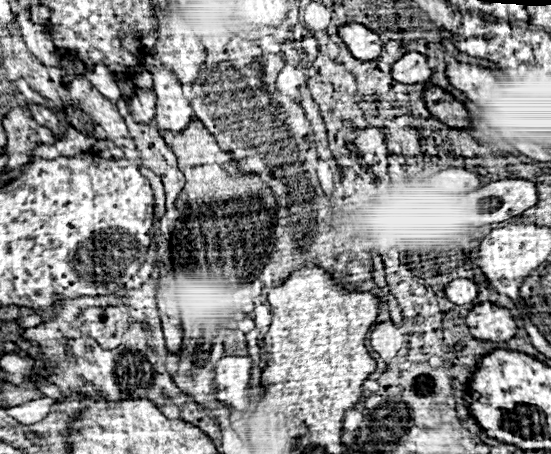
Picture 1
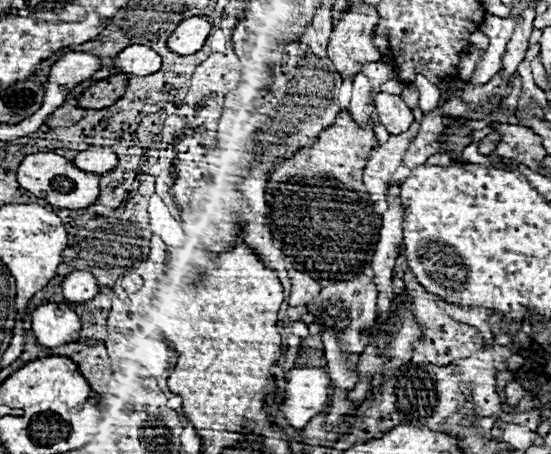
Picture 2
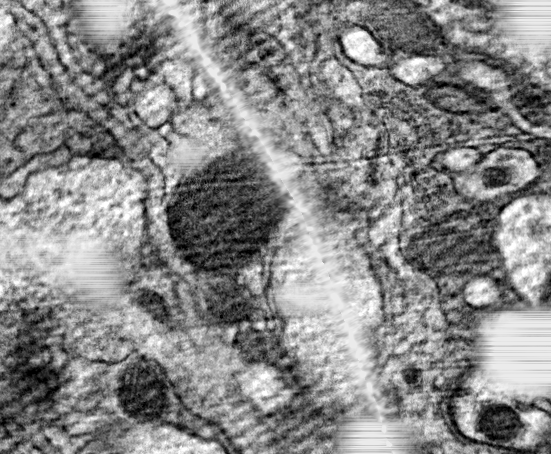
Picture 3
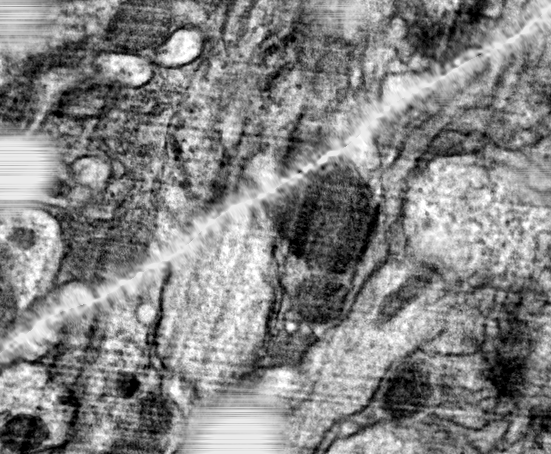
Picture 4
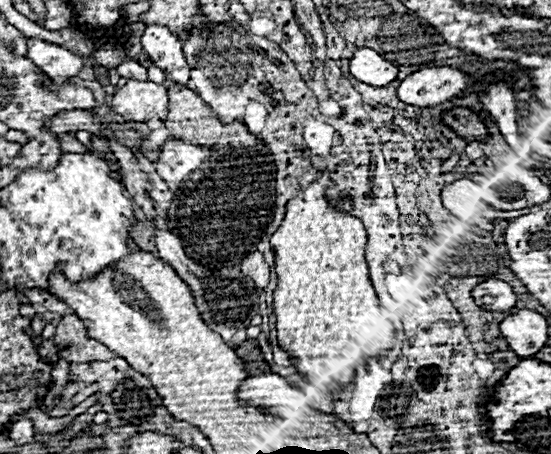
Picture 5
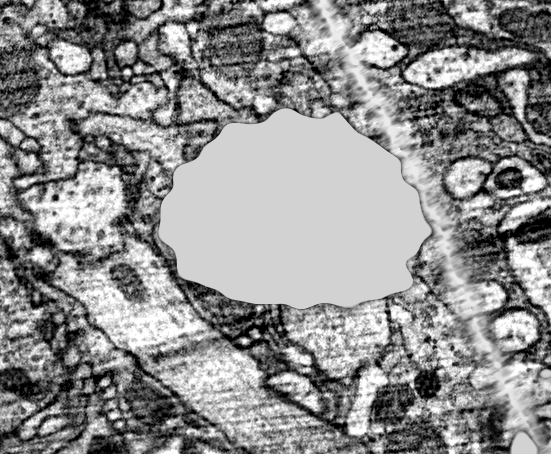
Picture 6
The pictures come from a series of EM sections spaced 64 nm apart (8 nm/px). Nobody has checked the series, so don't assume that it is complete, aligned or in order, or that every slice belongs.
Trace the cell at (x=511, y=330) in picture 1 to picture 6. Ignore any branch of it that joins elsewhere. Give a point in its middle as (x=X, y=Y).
(x=517, y=330)

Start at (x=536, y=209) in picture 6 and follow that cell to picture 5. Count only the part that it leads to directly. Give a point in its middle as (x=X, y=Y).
(x=549, y=248)

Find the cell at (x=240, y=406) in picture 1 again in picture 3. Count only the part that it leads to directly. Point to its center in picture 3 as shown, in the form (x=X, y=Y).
(x=261, y=383)

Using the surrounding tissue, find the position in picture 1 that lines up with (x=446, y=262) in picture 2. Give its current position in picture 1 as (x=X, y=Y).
(x=102, y=253)

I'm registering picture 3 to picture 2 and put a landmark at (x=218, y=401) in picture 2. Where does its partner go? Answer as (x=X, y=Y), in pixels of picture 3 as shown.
(x=339, y=394)

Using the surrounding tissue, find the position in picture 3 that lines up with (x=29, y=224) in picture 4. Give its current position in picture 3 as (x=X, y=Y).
(x=531, y=213)

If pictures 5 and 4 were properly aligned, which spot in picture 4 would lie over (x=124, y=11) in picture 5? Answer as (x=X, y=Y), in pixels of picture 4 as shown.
(x=423, y=0)

